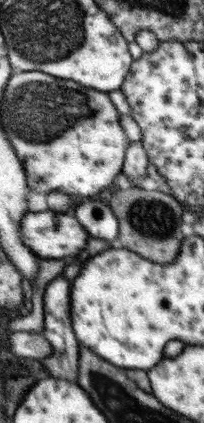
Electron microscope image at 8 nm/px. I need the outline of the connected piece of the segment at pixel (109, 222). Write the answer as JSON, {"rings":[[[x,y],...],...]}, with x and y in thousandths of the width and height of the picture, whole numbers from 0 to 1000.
{"rings":[[[412,470],[363,499],[373,499],[363,513],[412,532],[412,541],[461,565],[510,565],[539,579],[569,570],[578,522],[549,508],[534,482],[466,470]]]}

